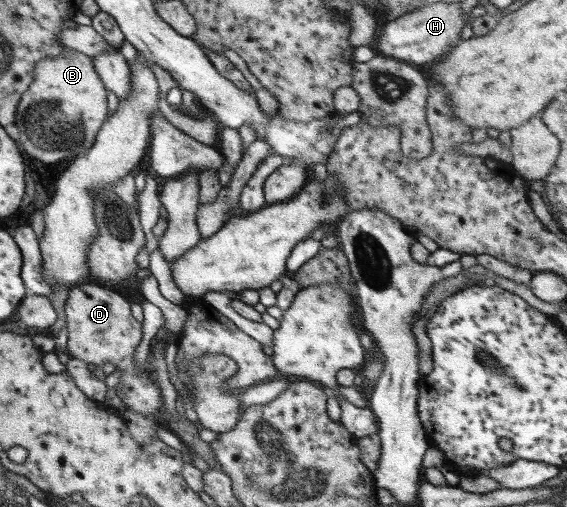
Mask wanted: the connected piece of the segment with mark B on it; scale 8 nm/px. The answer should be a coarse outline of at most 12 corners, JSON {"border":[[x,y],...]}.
{"border":[[64,47],[19,100],[20,144],[68,162],[108,112],[91,57]]}

